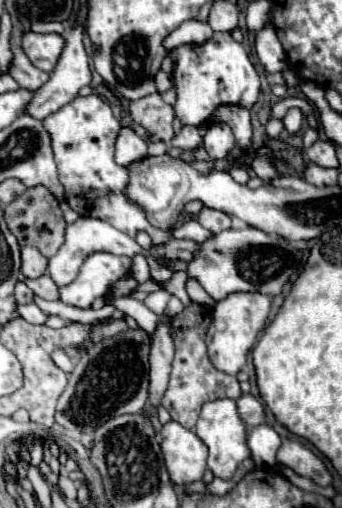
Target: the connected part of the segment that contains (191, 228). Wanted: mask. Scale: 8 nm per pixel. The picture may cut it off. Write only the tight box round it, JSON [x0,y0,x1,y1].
[169,219,211,243]

